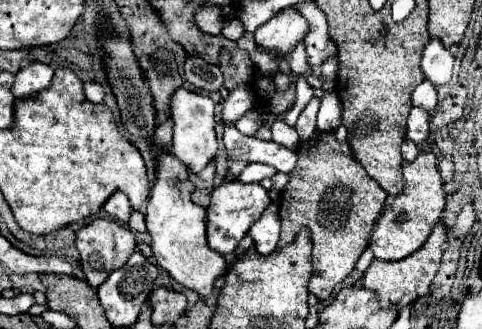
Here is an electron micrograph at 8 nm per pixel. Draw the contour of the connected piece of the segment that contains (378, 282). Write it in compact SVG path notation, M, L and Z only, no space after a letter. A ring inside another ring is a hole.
M439 222L433 228L427 242L417 252L413 252L411 256L397 260L397 262L387 262L387 264L381 262L381 260L373 260L373 264L363 274L363 288L375 292L381 306L395 306L397 310L403 310L405 306L415 302L419 296L429 292L431 280L433 280L433 276L435 276L435 272L439 270L439 264L441 264L443 244L445 244L445 228Z

